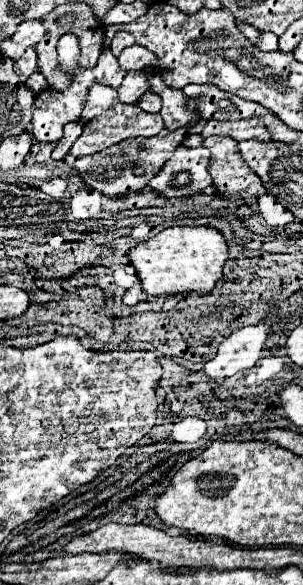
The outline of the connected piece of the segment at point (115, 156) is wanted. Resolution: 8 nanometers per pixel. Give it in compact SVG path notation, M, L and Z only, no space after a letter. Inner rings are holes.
M182 126L182 128L176 128L176 130L162 128L160 134L156 134L152 138L128 138L128 140L122 140L122 142L110 146L110 148L104 148L102 152L78 158L76 164L74 164L74 170L80 174L80 178L90 188L100 190L106 196L120 196L120 194L140 192L148 186L152 176L156 176L160 172L164 162L172 156L176 146L180 146L184 142L184 138L188 134L190 134L188 126ZM136 166L142 166L146 170L146 174L142 174L142 176L134 174Z

